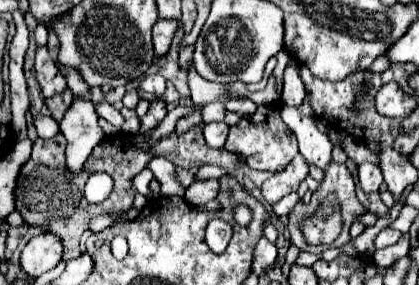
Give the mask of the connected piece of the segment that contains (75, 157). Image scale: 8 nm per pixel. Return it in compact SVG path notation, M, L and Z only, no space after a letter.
M81 95L73 97L73 103L67 109L67 115L63 115L59 121L59 127L67 139L67 169L75 175L83 169L83 163L91 155L93 147L105 137L105 133L97 125L93 103Z

